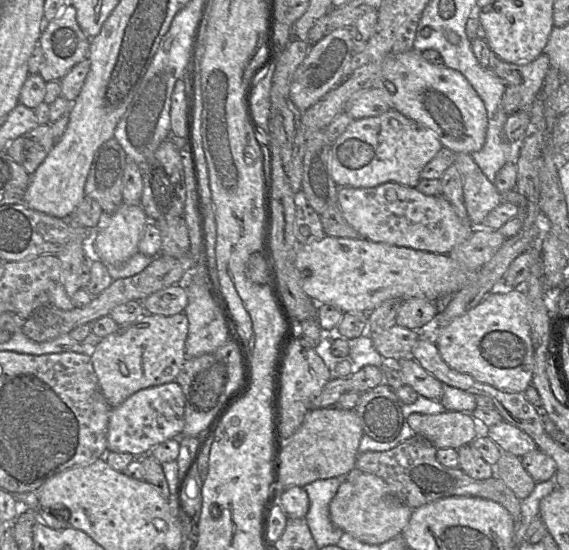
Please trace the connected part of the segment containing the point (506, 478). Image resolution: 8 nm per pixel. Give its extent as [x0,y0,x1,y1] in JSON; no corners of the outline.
[495,451,536,500]

